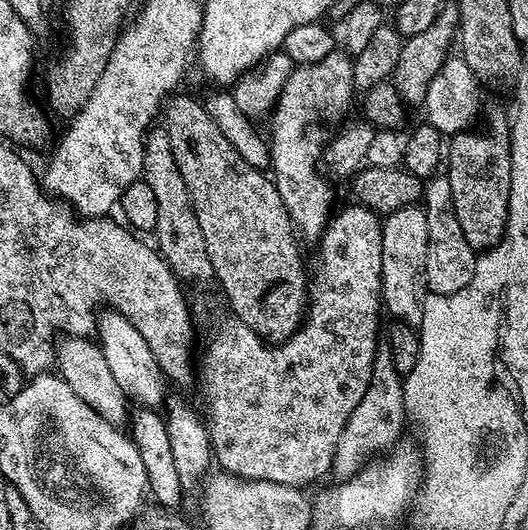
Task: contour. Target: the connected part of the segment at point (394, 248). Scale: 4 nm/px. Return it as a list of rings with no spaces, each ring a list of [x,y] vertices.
[[[419,204],[407,205],[383,218],[380,296],[389,318],[417,327],[422,323],[424,300],[429,294],[426,283],[426,255],[429,243],[430,227],[426,227],[426,215]]]

